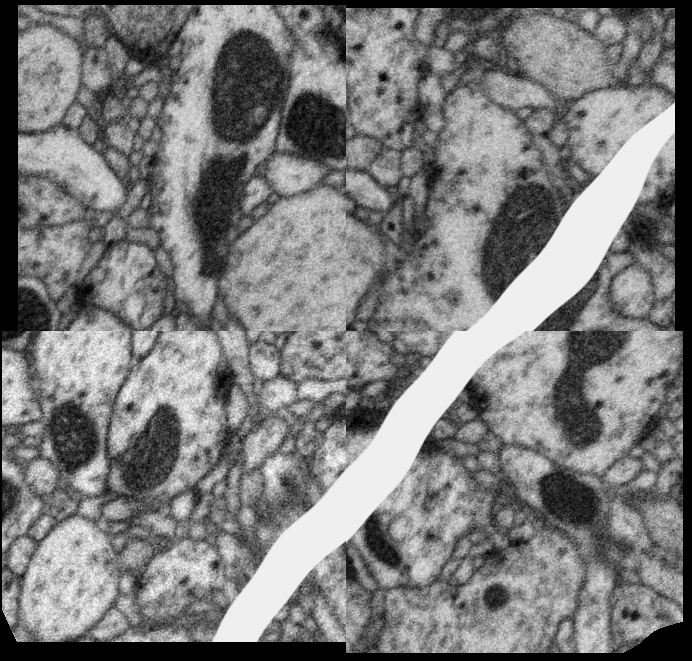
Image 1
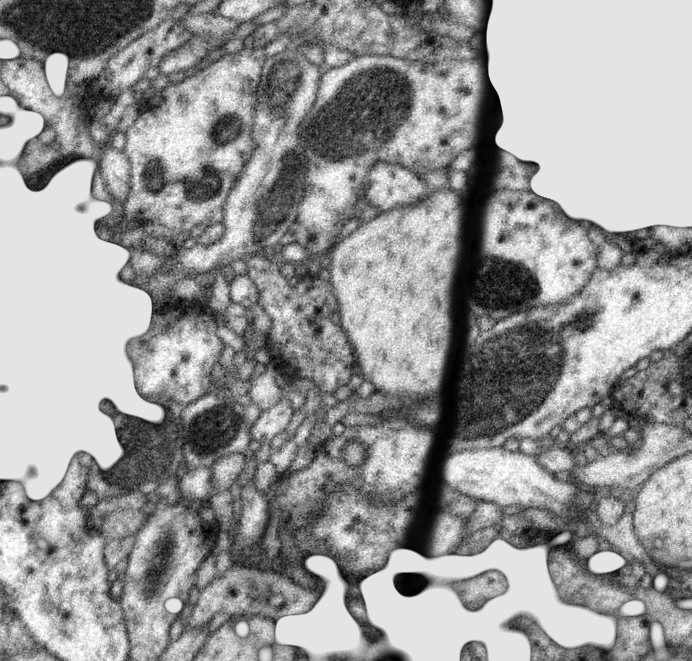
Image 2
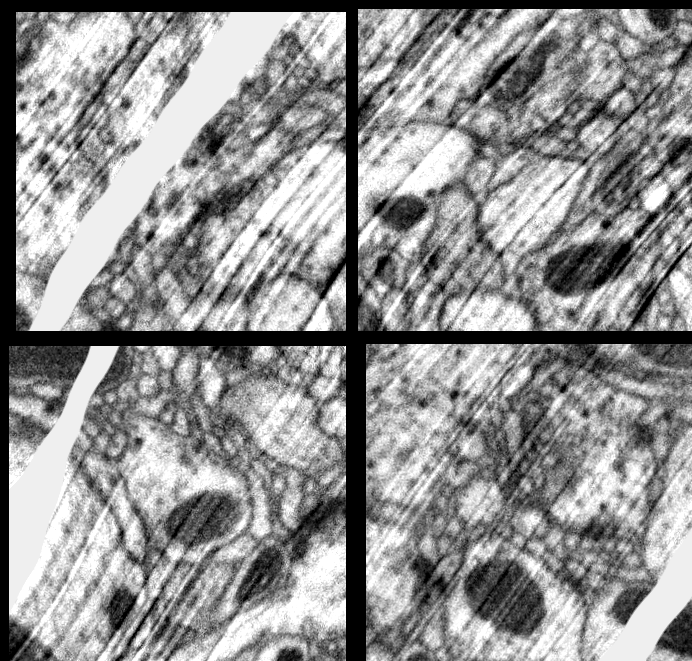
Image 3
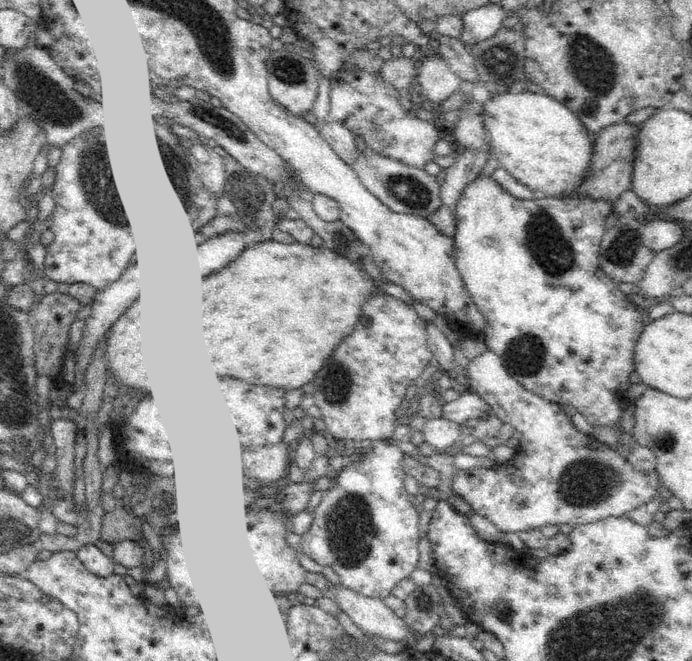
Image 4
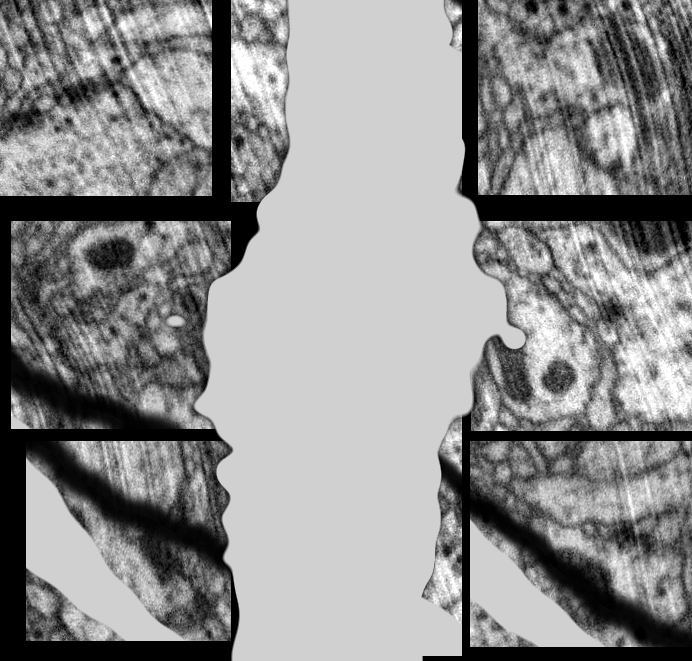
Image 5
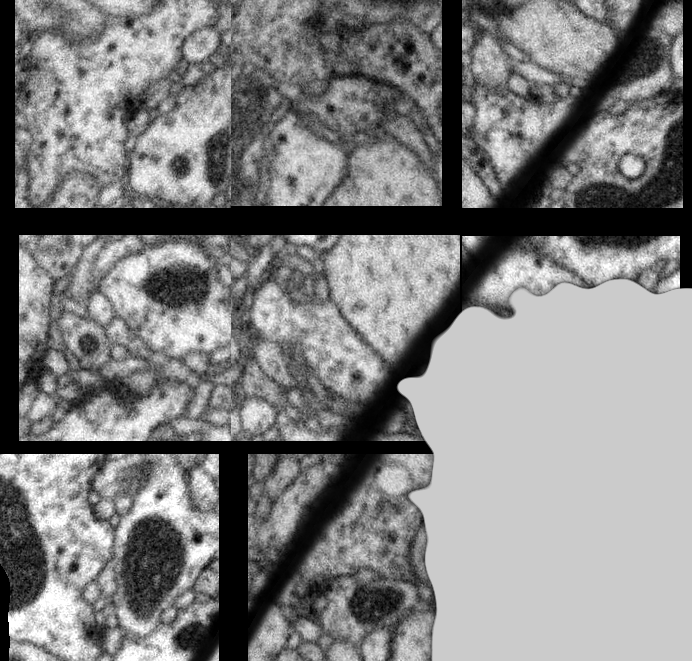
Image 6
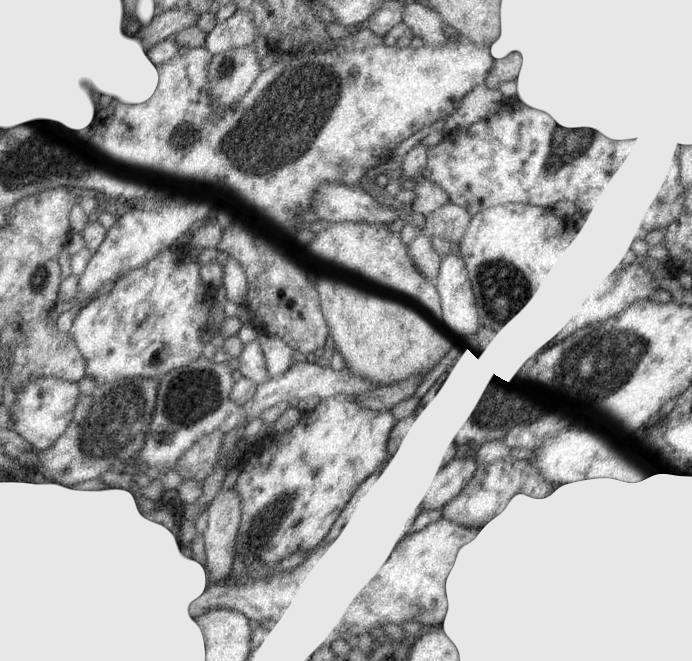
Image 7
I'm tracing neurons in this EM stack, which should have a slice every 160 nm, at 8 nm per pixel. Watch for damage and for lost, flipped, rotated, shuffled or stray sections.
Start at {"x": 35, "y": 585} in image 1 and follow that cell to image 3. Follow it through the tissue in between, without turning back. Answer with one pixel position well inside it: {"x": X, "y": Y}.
{"x": 290, "y": 319}

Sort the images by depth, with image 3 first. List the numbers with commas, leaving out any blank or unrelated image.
3, 4, 6, 5, 2, 7, 1

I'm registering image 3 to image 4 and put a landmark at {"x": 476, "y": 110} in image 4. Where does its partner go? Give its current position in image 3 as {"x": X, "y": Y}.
{"x": 567, "y": 165}

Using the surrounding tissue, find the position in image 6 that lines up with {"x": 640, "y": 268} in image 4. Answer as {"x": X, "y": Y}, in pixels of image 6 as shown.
{"x": 340, "y": 608}

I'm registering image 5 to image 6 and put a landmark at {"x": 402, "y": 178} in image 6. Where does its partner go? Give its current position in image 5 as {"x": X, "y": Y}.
{"x": 550, "y": 142}

